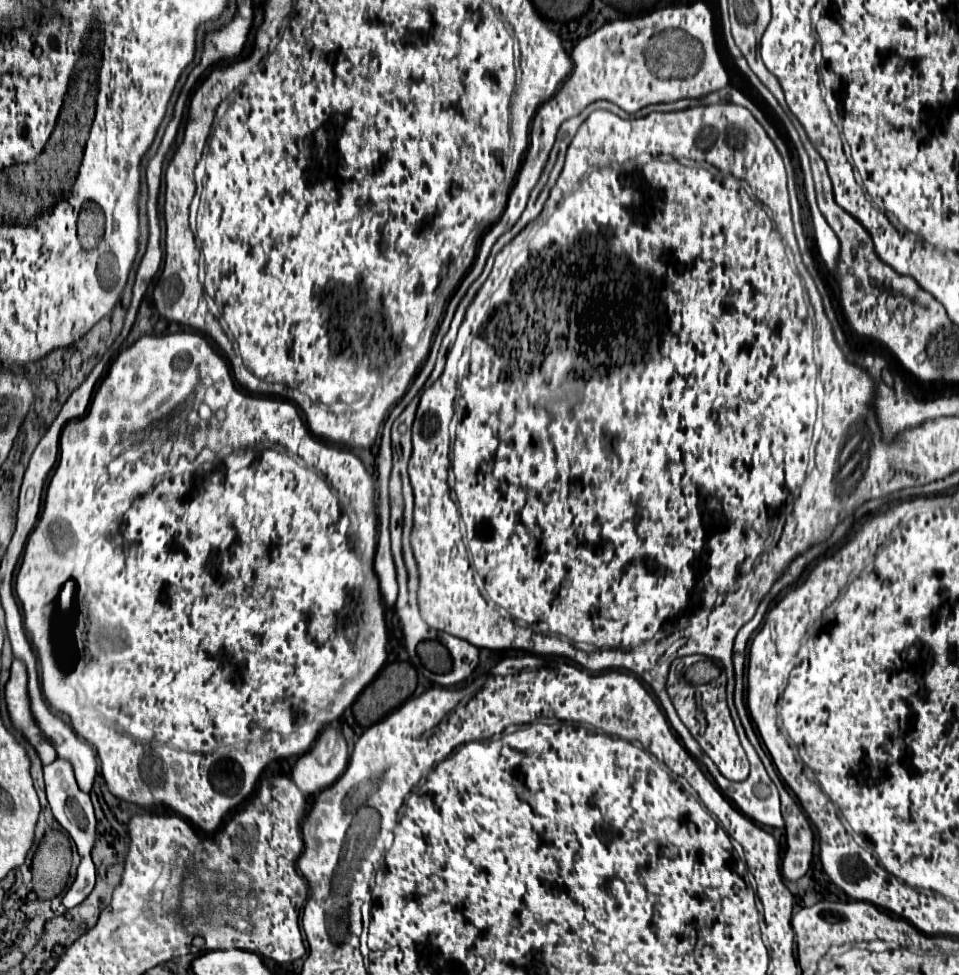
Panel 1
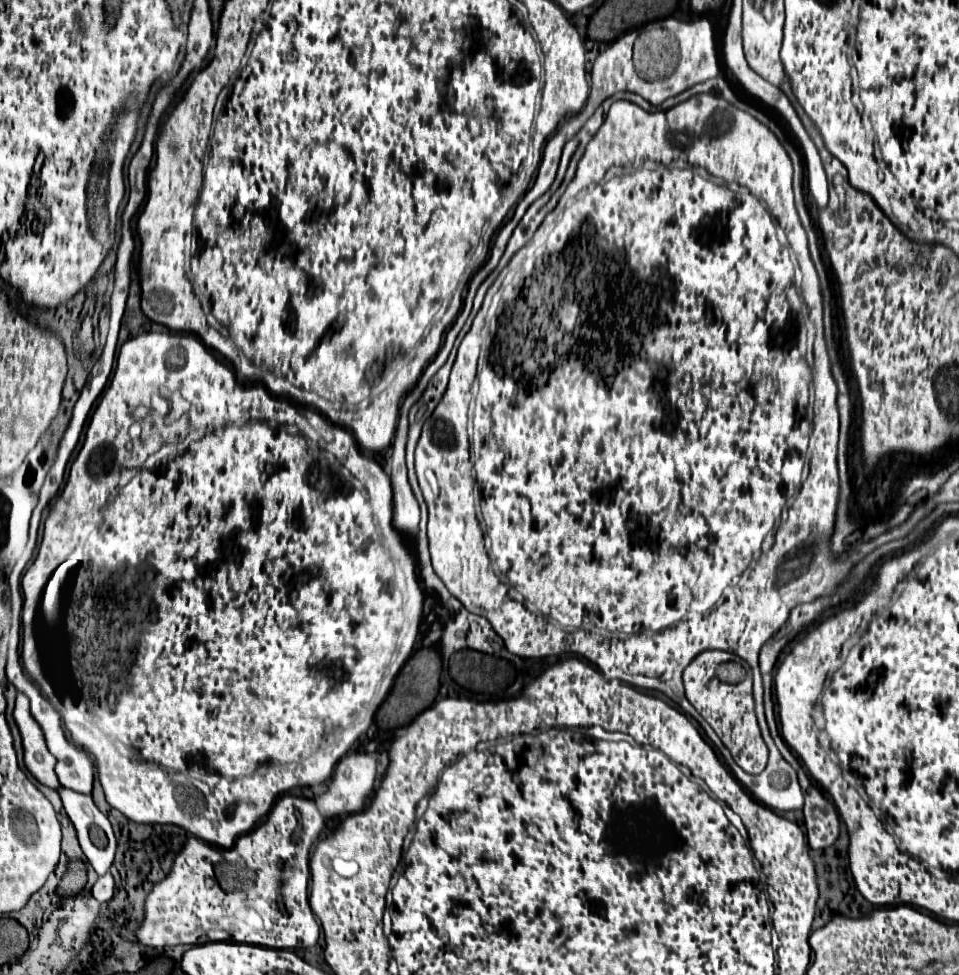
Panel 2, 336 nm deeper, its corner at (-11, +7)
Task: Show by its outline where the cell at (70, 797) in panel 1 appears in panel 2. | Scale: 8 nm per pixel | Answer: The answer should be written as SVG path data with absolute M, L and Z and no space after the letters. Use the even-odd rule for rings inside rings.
M59 786L59 796L63 800L65 812L73 822L79 844L87 862L93 866L97 874L105 874L113 864L117 840L107 816L95 806L91 796L73 792L69 788Z

